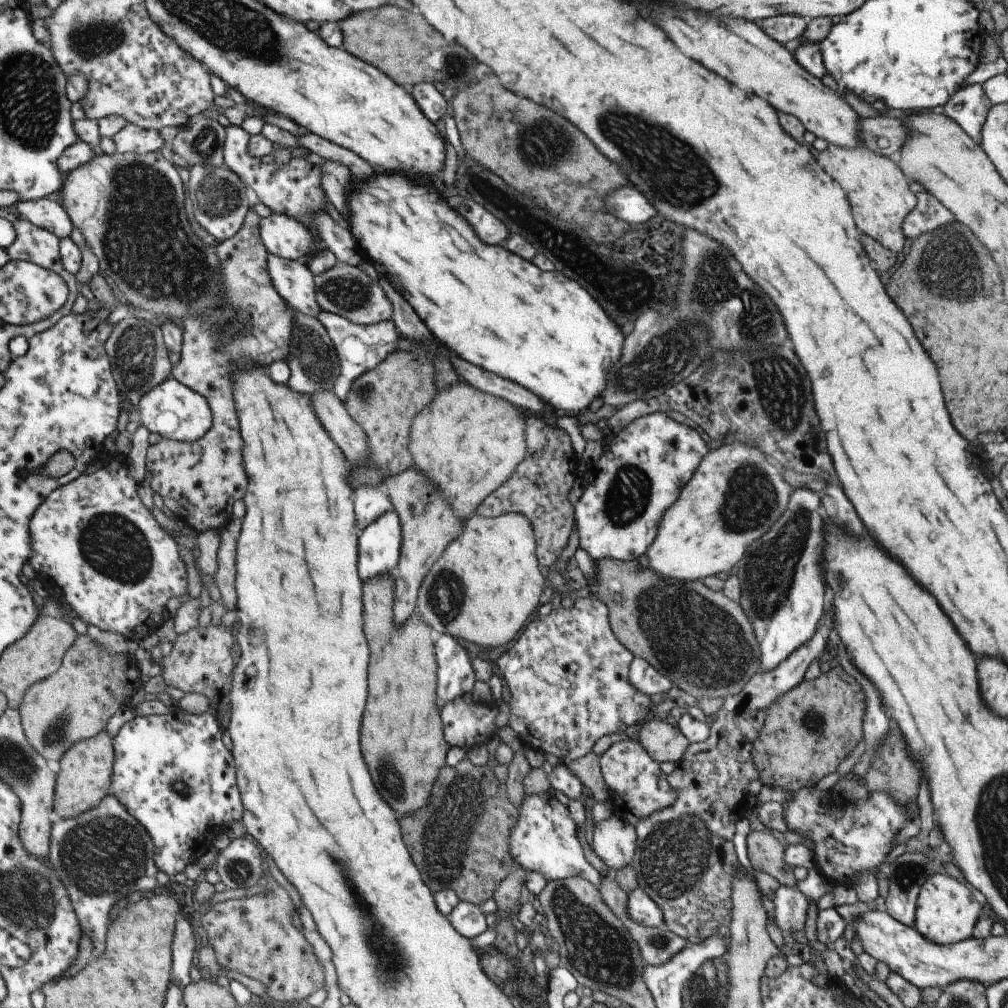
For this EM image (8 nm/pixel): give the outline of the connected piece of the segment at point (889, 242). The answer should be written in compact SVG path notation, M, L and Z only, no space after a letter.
M829 144L820 151L818 164L844 189L858 230L872 236L892 252L902 251L907 243L902 232L903 222L916 206L917 196L912 192L897 158L876 154L864 146L848 148Z

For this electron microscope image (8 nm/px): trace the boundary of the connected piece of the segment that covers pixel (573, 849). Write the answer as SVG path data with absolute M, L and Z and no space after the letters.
M552 791L533 795L525 794L519 806L519 816L515 821L514 828L511 828L510 840L507 847L509 848L512 861L515 861L519 867L521 866L527 874L534 871L539 873L545 882L548 882L556 880L557 876L564 871L571 874L570 876L580 877L591 882L599 888L602 876L586 861L582 844L578 841L578 832L579 829L576 826L574 818L572 818L572 814L568 811L568 807L562 805Z

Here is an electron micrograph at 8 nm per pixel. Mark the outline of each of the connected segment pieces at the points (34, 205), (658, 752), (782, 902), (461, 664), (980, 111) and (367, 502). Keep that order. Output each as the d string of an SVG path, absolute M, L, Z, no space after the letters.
M47 197L35 201L20 200L12 208L32 224L53 232L59 239L70 237L73 224L58 202Z
M660 718L648 720L639 731L638 742L657 763L677 763L691 743L678 727Z
M781 884L776 891L775 922L787 936L794 930L804 931L804 921L808 914L808 900L797 888Z
M440 636L436 640L436 662L438 662L438 702L439 709L456 697L472 692L475 672L471 665L470 655L464 646L452 636Z
M970 83L958 89L941 108L955 120L974 140L979 142L980 133L992 106L980 83Z
M363 484L356 490L356 524L366 528L385 512L394 511L394 505L387 492L376 485Z

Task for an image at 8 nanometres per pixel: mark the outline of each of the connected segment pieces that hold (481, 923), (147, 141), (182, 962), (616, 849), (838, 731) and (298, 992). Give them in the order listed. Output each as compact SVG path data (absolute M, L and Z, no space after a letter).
M459 900L456 908L450 914L452 926L466 938L474 940L482 932L489 929L486 924L486 915L477 904L470 904L470 901Z
M126 123L112 139L116 150L121 153L153 153L166 146L164 139L156 129L140 128L137 124Z
M180 917L175 926L173 938L173 963L171 966L172 981L178 983L184 990L192 980L189 970L194 959L194 948L197 939L194 937L194 926L184 918Z
M616 816L596 821L593 824L592 836L592 850L610 870L615 872L632 864L637 834L630 823Z
M834 668L832 672L820 674L814 679L804 678L779 699L771 702L765 708L765 723L751 750L752 760L757 766L763 784L793 793L798 789L814 786L824 776L835 772L840 762L864 738L864 708L866 702L860 684L846 676L842 668Z
M268 872L264 873L260 883L263 883L268 889L269 892L266 896L258 896L254 895L251 897L242 897L239 899L230 899L224 902L219 902L214 904L214 906L210 907L205 913L204 916L201 916L202 923L202 933L204 934L204 939L209 944L212 944L215 950L216 958L218 964L226 970L234 970L234 972L240 972L244 974L244 976L250 976L250 978L255 978L265 984L268 987L268 997L271 997L271 1000L276 1004L285 1004L292 1003L295 1000L303 1002L310 994L316 992L317 990L322 990L324 988L324 973L322 972L322 967L314 953L312 952L312 947L306 941L306 937L304 937L304 933L301 930L294 927L294 920L292 919L295 916L296 907L294 903L292 903L292 899L288 895L286 889L284 889L281 885L279 885L272 876L269 875Z

